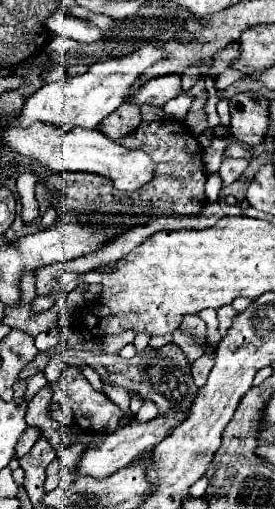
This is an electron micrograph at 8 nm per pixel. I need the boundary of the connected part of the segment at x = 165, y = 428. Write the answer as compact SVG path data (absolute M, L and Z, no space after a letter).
M168 414L168 418L158 416L156 420L146 422L146 424L134 420L130 426L120 428L120 430L116 430L116 432L112 432L112 434L106 434L98 446L90 448L90 450L84 454L84 458L78 462L76 472L78 472L80 476L92 476L92 478L98 478L98 480L100 480L100 478L108 478L108 476L116 474L118 470L126 468L126 466L128 466L134 458L138 458L146 448L156 446L158 442L162 442L162 440L172 432L172 428L178 426L178 424L180 424L180 414Z

